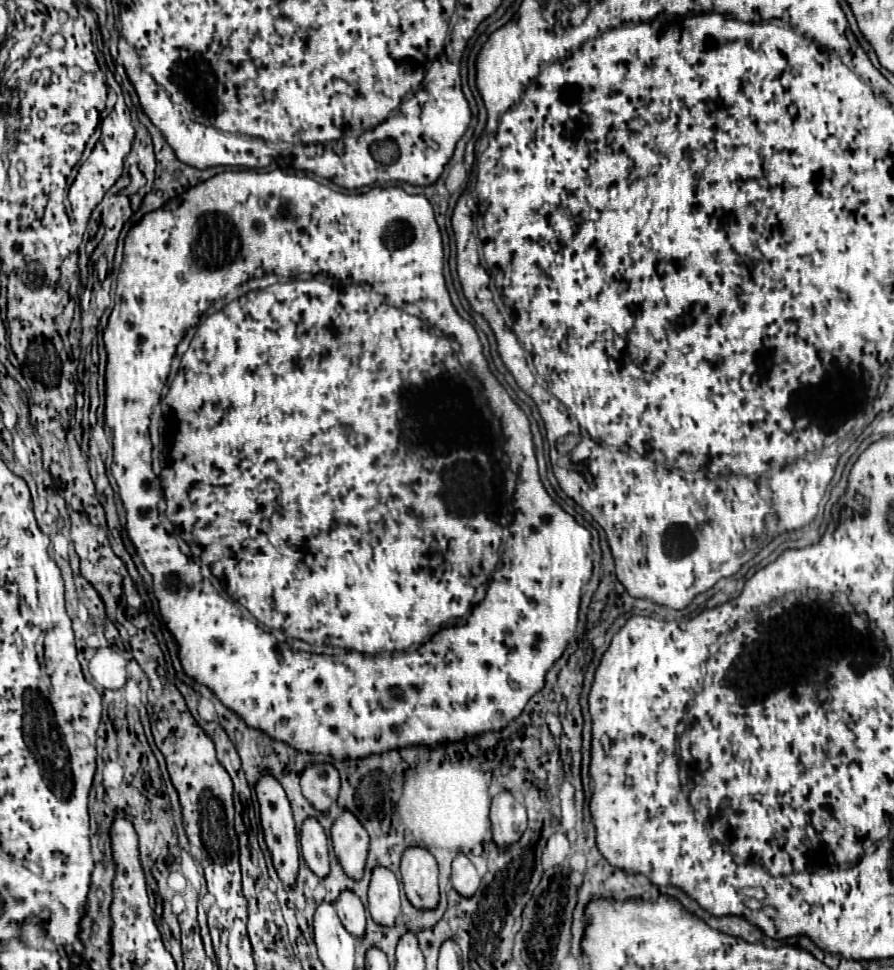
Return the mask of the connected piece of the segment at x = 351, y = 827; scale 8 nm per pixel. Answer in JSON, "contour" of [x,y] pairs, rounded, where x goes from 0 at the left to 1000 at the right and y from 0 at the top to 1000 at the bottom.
{"contour":[[[381,834],[379,842],[375,844],[370,853],[370,865],[375,881],[384,890],[388,902],[397,902],[397,906],[402,906],[411,886],[413,861],[390,834]]]}

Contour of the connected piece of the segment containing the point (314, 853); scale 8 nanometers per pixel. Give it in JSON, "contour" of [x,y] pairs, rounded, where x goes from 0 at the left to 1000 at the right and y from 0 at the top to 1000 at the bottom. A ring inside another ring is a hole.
{"contour":[[[352,842],[341,844],[337,853],[337,877],[341,890],[352,902],[366,902],[368,898],[366,861]]]}

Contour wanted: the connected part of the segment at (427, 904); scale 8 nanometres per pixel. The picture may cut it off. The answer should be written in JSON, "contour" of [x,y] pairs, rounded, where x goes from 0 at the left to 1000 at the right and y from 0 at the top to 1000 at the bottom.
{"contour":[[[457,873],[449,884],[449,904],[455,927],[466,937],[484,937],[491,929],[489,888],[475,873]]]}

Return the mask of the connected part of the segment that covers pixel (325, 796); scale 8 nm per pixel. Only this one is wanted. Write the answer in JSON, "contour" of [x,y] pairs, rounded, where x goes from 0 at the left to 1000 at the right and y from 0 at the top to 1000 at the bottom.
{"contour":[[[370,787],[346,789],[337,797],[337,813],[352,834],[368,836],[377,826],[379,797]]]}

